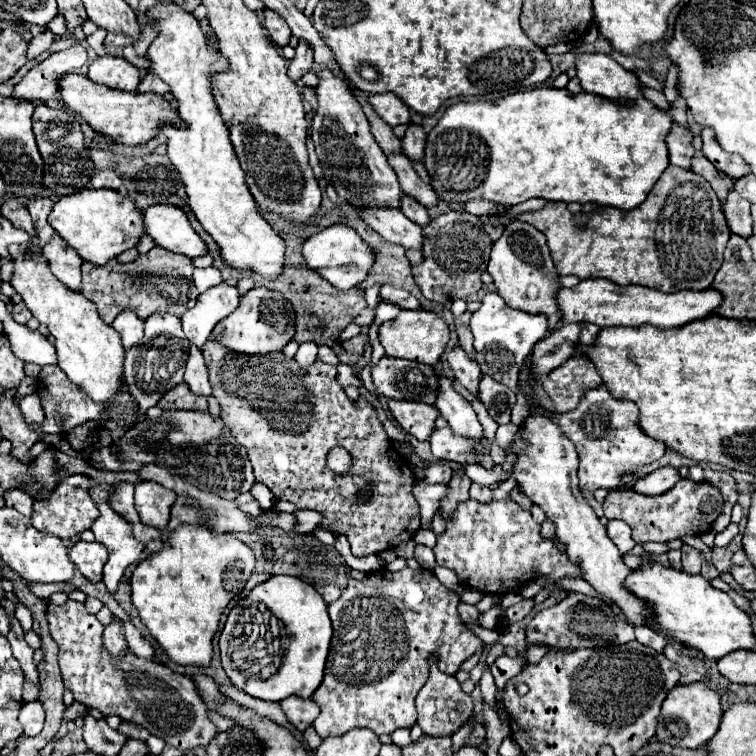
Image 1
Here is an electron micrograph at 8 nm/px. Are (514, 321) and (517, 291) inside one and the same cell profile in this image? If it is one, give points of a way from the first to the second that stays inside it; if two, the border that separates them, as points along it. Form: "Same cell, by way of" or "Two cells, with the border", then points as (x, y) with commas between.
Two cells, with the border (493, 289), (497, 292), (497, 295), (501, 296), (501, 299), (504, 299), (504, 302), (510, 308), (515, 308), (515, 311), (543, 315)

